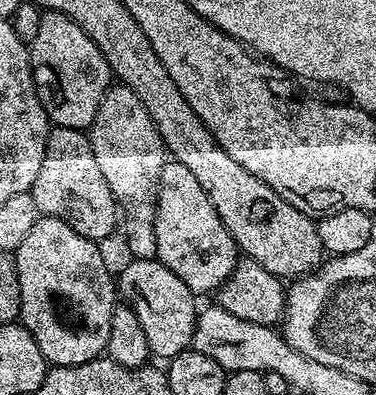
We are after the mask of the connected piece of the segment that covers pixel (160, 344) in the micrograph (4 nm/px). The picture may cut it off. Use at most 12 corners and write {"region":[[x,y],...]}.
{"region":[[131,260],[120,293],[155,358],[191,348],[200,305],[164,263]]}

